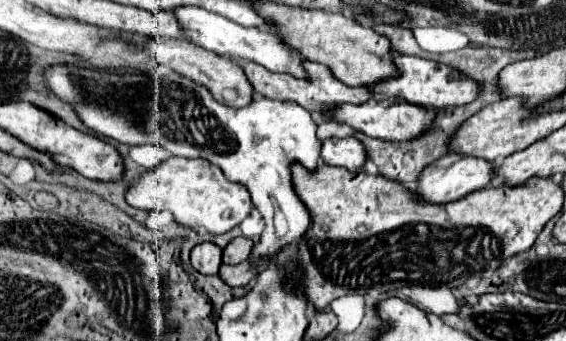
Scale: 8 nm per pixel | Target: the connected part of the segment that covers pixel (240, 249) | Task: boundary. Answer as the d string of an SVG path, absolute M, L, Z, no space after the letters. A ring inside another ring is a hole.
M237 237L233 239L225 249L223 249L223 263L237 265L241 261L247 261L253 249L253 241L247 237Z

